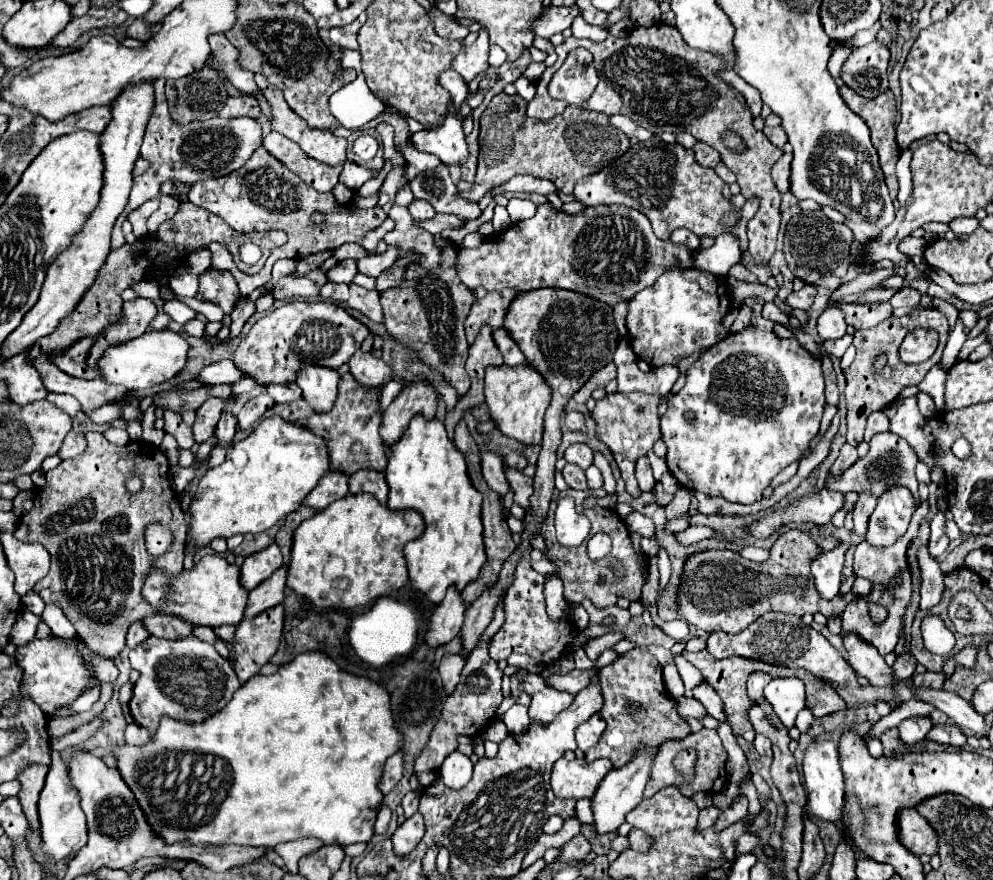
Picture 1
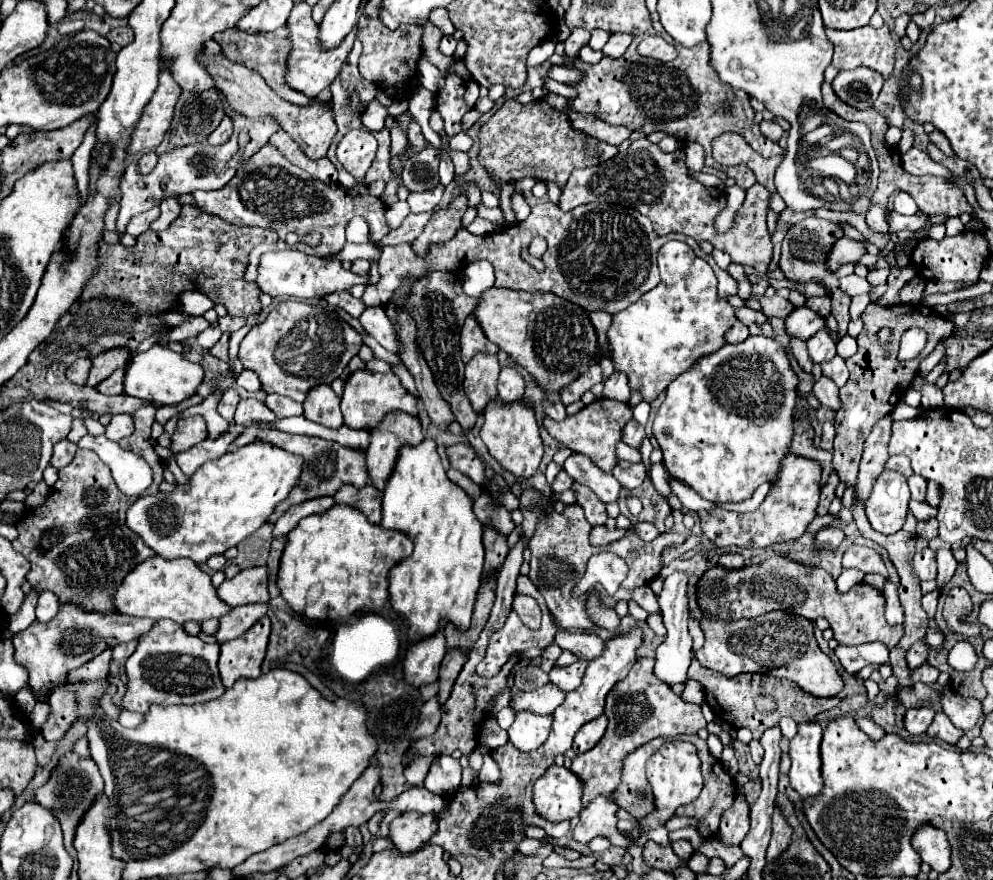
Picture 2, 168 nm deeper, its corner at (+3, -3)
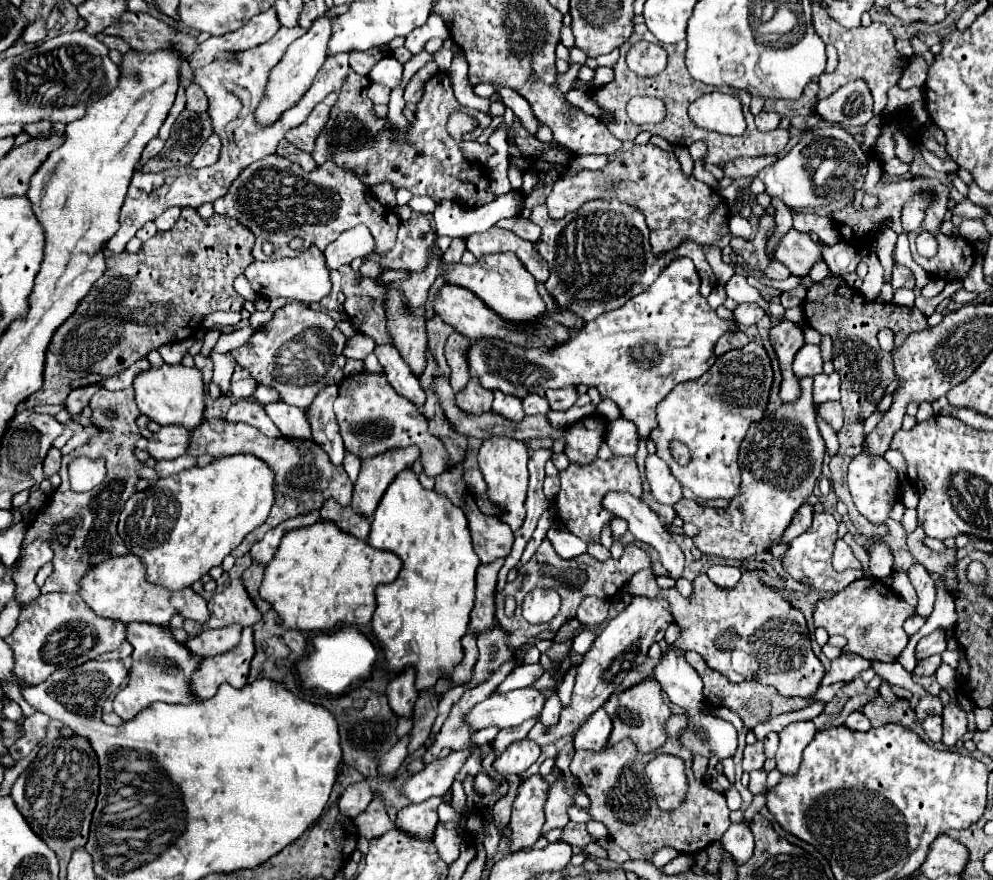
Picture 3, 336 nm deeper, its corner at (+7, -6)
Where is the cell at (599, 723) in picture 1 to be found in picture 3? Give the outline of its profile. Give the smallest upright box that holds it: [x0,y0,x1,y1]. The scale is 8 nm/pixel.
[574,708,612,750]

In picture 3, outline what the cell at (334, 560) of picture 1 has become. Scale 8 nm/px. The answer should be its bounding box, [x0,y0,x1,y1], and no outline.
[260,522,402,630]

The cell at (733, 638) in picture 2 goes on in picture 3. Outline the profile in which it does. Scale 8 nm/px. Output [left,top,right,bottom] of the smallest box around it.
[624,568,824,696]

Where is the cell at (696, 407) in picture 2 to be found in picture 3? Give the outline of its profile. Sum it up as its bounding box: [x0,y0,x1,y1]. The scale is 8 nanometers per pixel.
[650,342,772,500]

